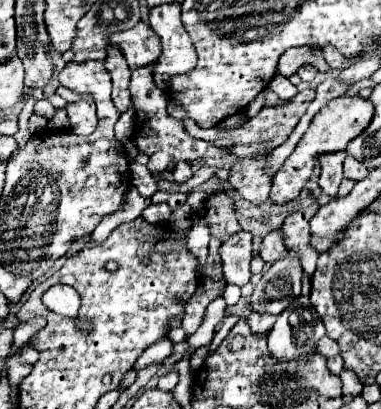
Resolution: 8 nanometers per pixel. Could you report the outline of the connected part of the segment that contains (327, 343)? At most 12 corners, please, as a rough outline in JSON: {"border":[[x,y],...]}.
{"border":[[324,336],[318,342],[318,352],[324,358],[340,354],[336,340]]}

